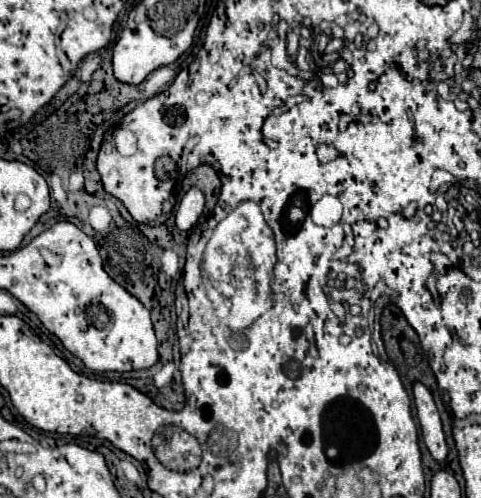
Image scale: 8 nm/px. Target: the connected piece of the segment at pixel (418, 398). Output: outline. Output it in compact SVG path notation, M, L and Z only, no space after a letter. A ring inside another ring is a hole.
M420 381L412 385L412 391L414 391L414 405L416 405L424 443L428 445L428 451L436 461L444 461L448 455L448 447L444 441L444 431L442 431L442 423L440 423L438 409L434 405L434 399Z

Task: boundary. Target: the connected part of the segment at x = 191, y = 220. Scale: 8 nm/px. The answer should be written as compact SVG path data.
M190 187L176 209L176 227L180 231L191 230L198 223L203 209L204 195L202 195L202 191L196 187Z

